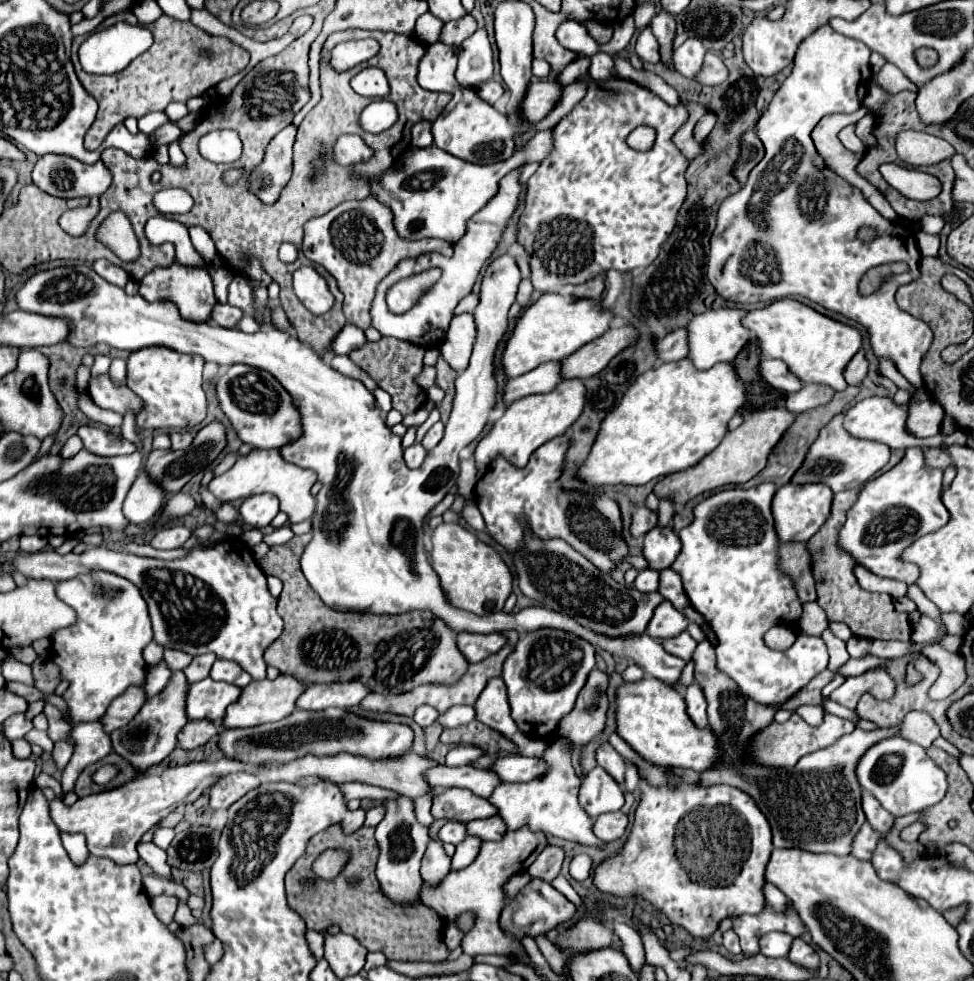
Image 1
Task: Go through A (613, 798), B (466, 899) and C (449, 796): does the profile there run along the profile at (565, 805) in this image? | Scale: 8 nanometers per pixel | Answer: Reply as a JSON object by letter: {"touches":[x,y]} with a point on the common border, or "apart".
{"A":{"touches":[580,803]},"B":{"touches":[529,829]},"C":{"touches":[493,805]}}

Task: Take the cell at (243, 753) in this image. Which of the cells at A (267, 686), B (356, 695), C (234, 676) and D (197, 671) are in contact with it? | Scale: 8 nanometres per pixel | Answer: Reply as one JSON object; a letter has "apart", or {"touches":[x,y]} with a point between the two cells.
{"A":{"touches":[260,723]},"B":{"touches":[322,709]},"C":"apart","D":"apart"}

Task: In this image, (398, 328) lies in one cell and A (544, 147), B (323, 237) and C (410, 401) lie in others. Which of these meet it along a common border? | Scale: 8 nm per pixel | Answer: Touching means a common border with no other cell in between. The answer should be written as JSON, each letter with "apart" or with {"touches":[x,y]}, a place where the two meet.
{"A":{"touches":[486,203]},"B":{"touches":[429,252]},"C":{"touches":[404,340]}}

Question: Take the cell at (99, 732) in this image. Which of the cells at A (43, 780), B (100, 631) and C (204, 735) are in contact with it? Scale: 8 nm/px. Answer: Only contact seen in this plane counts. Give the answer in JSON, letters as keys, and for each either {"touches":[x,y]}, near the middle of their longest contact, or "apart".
{"A":{"touches":[60,786]},"B":{"touches":[84,722]},"C":"apart"}

